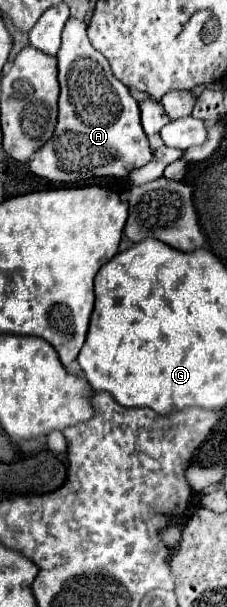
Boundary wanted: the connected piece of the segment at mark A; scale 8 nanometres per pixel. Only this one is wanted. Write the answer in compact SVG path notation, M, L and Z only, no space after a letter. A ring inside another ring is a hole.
M68 19L64 25L62 47L58 51L58 81L62 89L58 101L58 125L54 137L40 151L36 151L30 161L30 171L34 175L58 183L74 183L90 177L128 177L130 171L140 169L152 161L154 153L140 125L138 103L130 95L128 87L114 77L110 63L90 45L86 35L86 23L80 19Z

